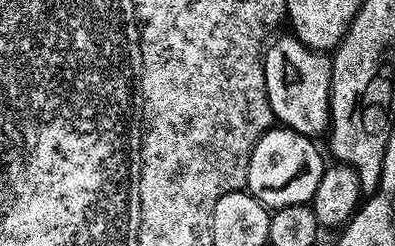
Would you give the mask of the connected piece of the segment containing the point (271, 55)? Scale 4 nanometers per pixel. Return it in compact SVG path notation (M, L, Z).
M296 37L280 38L263 51L264 83L273 119L281 127L309 136L323 135L330 126L332 60L327 53L311 50Z

